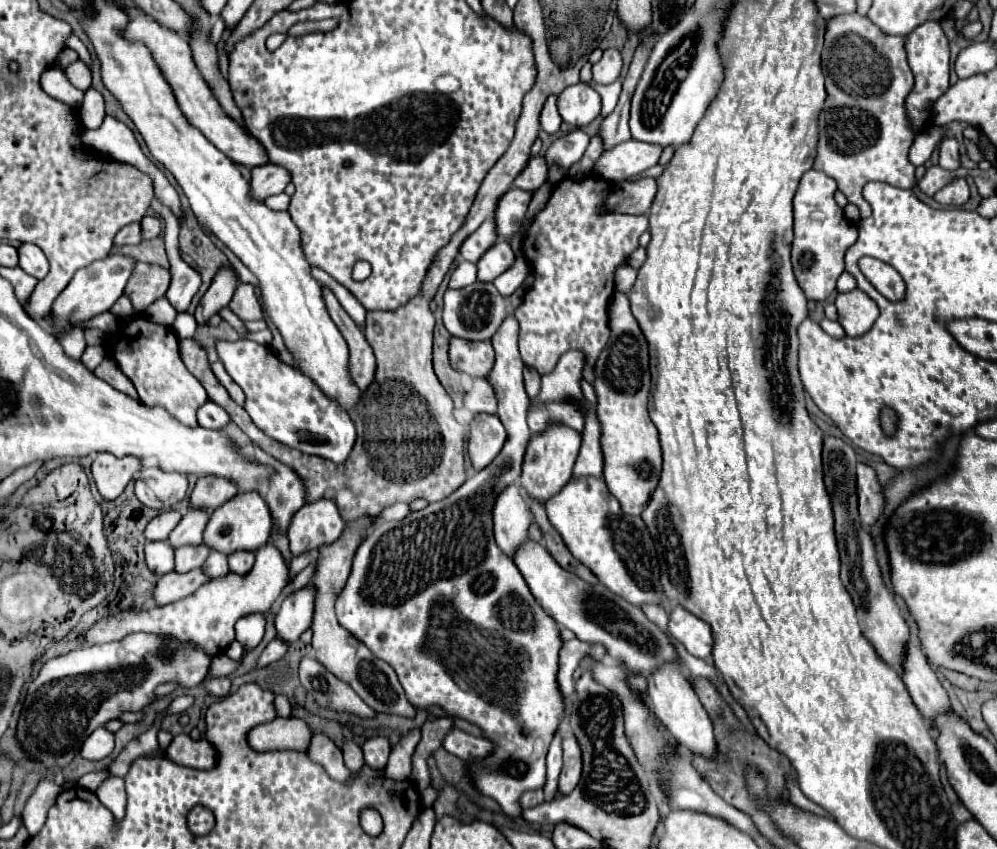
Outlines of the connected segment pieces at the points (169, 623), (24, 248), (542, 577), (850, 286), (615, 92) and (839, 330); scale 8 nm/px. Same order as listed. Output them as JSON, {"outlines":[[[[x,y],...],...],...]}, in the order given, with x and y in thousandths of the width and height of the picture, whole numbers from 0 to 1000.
{"outlines":[[[[265,641],[257,648],[257,662],[249,676],[229,674],[217,683],[207,686],[199,697],[177,707],[175,711],[158,714],[152,718],[122,718],[114,726],[108,726],[96,733],[84,754],[84,761],[104,759],[112,754],[120,754],[132,744],[154,744],[160,749],[175,749],[179,754],[191,754],[199,759],[207,770],[221,770],[227,761],[237,751],[235,735],[239,728],[249,726],[251,721],[269,721],[275,707],[281,702],[283,693],[291,686],[291,671],[283,655],[283,650],[275,641]]],[[[22,287],[18,297],[20,297],[20,316],[26,323],[30,323],[30,325],[34,325],[38,330],[42,330],[48,323],[50,311],[48,311],[44,297],[38,290],[34,290],[34,287]]],[[[528,634],[516,650],[516,664],[524,674],[536,704],[562,737],[574,742],[578,751],[586,756],[606,759],[610,770],[630,789],[650,796],[666,777],[680,775],[672,751],[654,735],[640,714],[618,702],[602,686],[596,690],[580,681],[576,674],[566,671],[542,638]]],[[[845,320],[843,327],[841,327],[841,335],[839,335],[839,342],[841,342],[841,344],[853,344],[853,342],[857,342],[857,339],[859,339],[857,325],[853,325],[851,320]]],[[[592,94],[590,99],[592,99],[596,106],[600,106],[600,111],[604,113],[604,132],[602,132],[602,137],[608,139],[608,137],[618,127],[618,120],[620,120],[622,106],[624,106],[624,97],[618,94],[618,97],[606,101],[606,99],[600,99],[600,97]]],[[[826,375],[826,377],[822,379],[822,384],[824,384],[824,389],[826,389],[828,393],[832,393],[835,398],[847,398],[847,396],[849,396],[847,386],[845,386],[841,379],[835,379],[835,377],[830,377],[830,375]]]]}

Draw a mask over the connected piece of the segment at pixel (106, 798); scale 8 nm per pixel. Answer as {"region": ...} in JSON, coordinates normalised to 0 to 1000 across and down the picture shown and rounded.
{"region":[[[110,912],[98,928],[96,928],[98,942],[114,959],[114,963],[120,968],[124,963],[126,952],[126,933],[124,933],[124,919]]]}

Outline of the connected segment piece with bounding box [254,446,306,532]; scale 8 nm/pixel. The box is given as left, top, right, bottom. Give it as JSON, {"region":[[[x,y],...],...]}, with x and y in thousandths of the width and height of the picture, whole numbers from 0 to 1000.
{"region":[[[259,525],[255,539],[259,547],[267,547],[275,554],[271,558],[271,577],[267,582],[267,591],[271,596],[275,615],[281,620],[283,627],[287,627],[291,617],[291,608],[307,591],[307,572],[291,549],[269,537]]]}

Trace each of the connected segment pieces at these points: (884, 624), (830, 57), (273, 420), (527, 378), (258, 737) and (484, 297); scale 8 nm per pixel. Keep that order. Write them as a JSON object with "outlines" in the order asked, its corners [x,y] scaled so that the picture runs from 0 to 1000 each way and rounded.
{"outlines":[[[[830,514],[826,516],[826,530],[824,530],[824,544],[826,544],[826,570],[830,577],[830,584],[835,589],[835,603],[837,603],[837,622],[839,622],[839,636],[843,648],[843,681],[849,695],[853,697],[859,716],[861,716],[861,730],[867,749],[875,756],[879,768],[901,792],[905,787],[905,773],[907,761],[913,754],[911,735],[897,707],[897,700],[889,693],[883,667],[879,660],[879,648],[873,629],[865,622],[863,608],[861,608],[861,587],[859,587],[859,532],[857,528],[847,521],[845,516]]],[[[863,16],[835,21],[830,24],[824,59],[824,82],[828,92],[830,115],[820,139],[822,167],[816,198],[835,207],[841,217],[841,224],[847,226],[851,238],[863,245],[865,257],[871,257],[873,240],[865,231],[865,221],[871,214],[889,214],[901,221],[917,221],[919,217],[917,193],[911,188],[911,177],[919,158],[907,125],[909,113],[917,104],[917,90],[909,71],[909,42],[893,42]]],[[[251,400],[219,403],[221,424],[233,448],[243,455],[247,464],[247,485],[255,499],[265,506],[273,518],[279,518],[291,528],[307,535],[317,535],[337,547],[343,547],[351,535],[357,518],[357,506],[351,488],[331,466],[327,466],[315,448],[305,438],[279,424],[273,410]]],[[[527,431],[526,437],[526,453],[531,469],[536,470],[541,463],[543,456],[543,443],[536,433]]],[[[275,846],[249,862],[249,876],[259,886],[269,883],[307,883],[311,857],[301,846]]],[[[475,332],[467,339],[461,339],[461,342],[447,342],[447,346],[445,346],[445,370],[443,370],[445,384],[457,398],[491,400],[497,393],[504,377],[512,367],[516,367],[516,363],[520,363],[522,356],[524,356],[522,344],[518,349],[512,349],[512,353],[508,353],[508,351],[502,349],[502,344],[497,344],[495,335],[485,335],[485,332]]]]}

